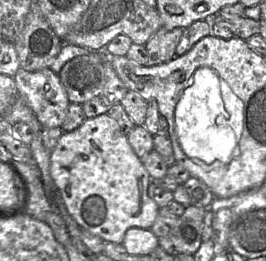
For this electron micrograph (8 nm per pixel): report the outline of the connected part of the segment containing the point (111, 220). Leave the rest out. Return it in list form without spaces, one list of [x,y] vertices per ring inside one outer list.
[[[106,113],[86,118],[77,129],[64,132],[50,156],[50,175],[57,186],[68,213],[81,229],[87,230],[105,242],[121,244],[126,231],[132,227],[150,229],[159,206],[148,195],[151,178],[141,159],[130,146],[127,134]]]

